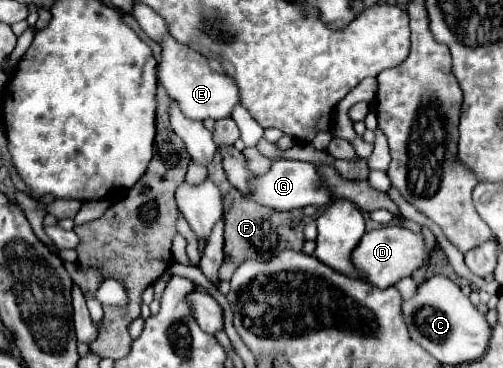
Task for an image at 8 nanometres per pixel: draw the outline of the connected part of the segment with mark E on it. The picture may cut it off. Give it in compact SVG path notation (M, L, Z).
M168 34L164 36L160 46L162 46L162 54L158 64L158 80L166 88L168 96L178 102L180 110L192 120L206 120L206 118L220 120L230 116L232 108L240 102L236 82L226 74L214 72L202 54L198 54L190 46L176 42Z

